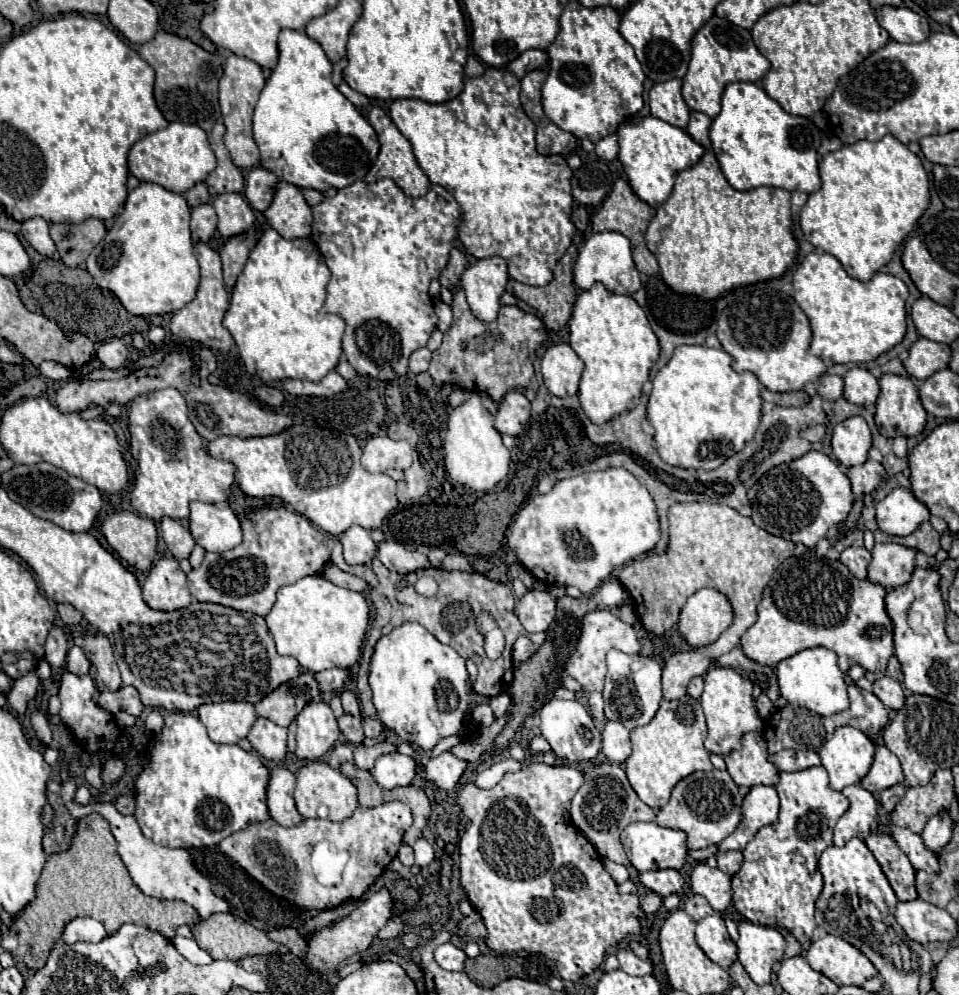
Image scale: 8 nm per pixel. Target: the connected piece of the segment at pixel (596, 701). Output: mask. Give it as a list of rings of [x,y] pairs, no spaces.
[[[592,692],[588,696],[588,704],[590,704],[590,710],[592,710],[592,716],[596,722],[604,722],[606,716],[604,716],[604,702],[602,702],[602,694],[600,692]]]

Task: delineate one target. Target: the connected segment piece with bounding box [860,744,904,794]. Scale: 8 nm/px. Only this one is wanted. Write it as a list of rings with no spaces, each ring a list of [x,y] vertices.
[[[882,744],[876,746],[876,756],[874,756],[872,768],[864,776],[860,786],[866,788],[868,792],[876,794],[894,784],[902,784],[902,782],[904,782],[904,774],[902,774],[900,760],[886,746],[882,746]]]

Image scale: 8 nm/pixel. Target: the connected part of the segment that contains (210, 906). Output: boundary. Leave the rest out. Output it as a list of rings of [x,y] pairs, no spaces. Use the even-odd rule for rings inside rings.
[[[66,778],[62,782],[62,800],[66,804],[66,808],[70,810],[70,814],[80,820],[92,812],[98,812],[102,814],[110,826],[112,826],[112,832],[114,832],[114,838],[118,842],[118,854],[122,858],[122,862],[126,864],[134,884],[148,896],[152,896],[159,899],[167,900],[181,900],[190,904],[199,914],[200,917],[206,919],[216,912],[228,912],[230,906],[224,898],[218,898],[214,892],[212,892],[212,880],[208,876],[204,876],[192,862],[190,854],[185,849],[164,848],[164,846],[158,846],[154,844],[152,840],[148,840],[140,828],[138,828],[138,822],[136,818],[130,814],[120,814],[112,804],[102,804],[102,802],[94,802],[94,804],[76,804],[74,802],[74,794],[76,794],[76,782],[74,778]]]

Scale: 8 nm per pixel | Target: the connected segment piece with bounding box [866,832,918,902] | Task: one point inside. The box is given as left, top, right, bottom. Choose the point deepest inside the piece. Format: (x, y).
(893, 861)

